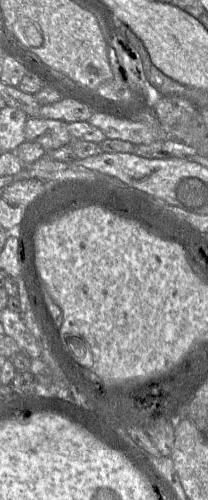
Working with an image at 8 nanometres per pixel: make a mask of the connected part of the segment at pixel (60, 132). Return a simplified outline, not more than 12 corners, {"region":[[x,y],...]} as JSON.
{"region":[[28,118],[25,140],[46,153],[71,143],[61,120]]}

